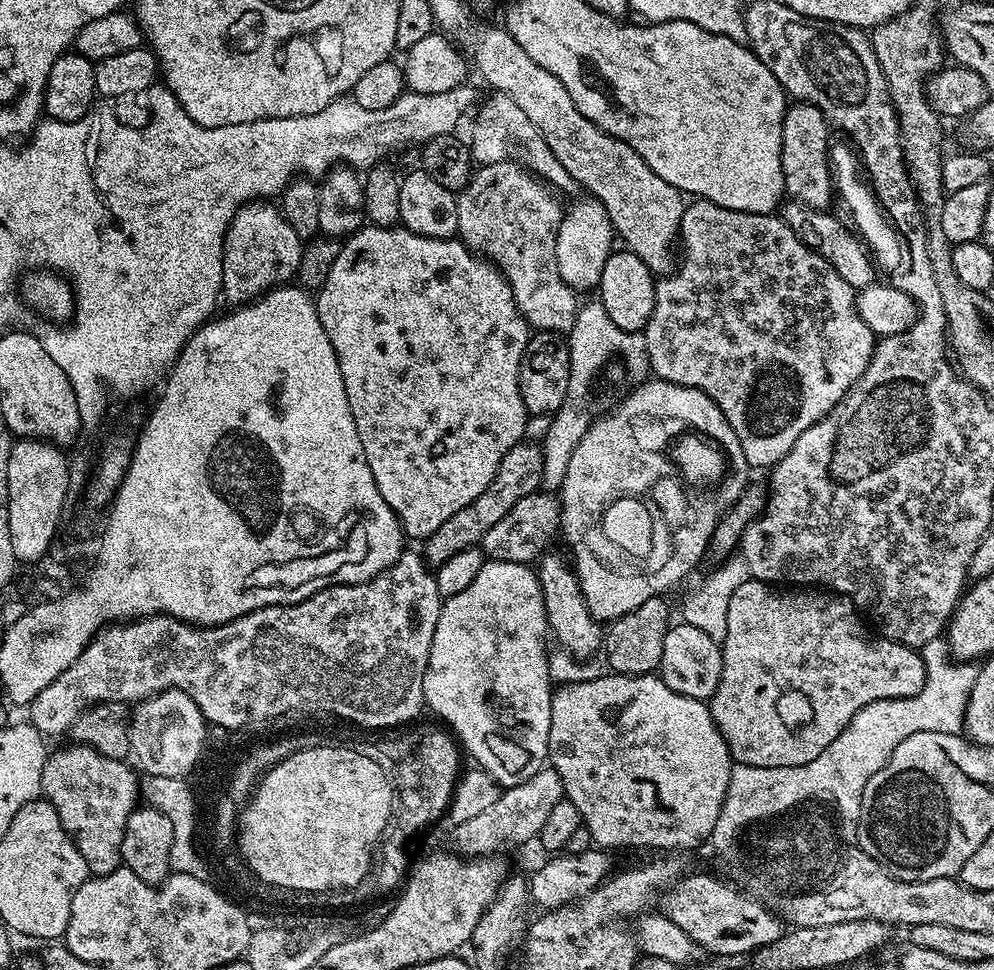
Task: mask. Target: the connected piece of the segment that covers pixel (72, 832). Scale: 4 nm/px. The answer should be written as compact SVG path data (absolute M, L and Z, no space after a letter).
M69 743L69 748L60 748L49 755L44 762L40 778L40 791L43 799L54 806L62 826L68 835L76 841L82 858L86 858L86 866L92 876L105 876L121 867L120 847L126 830L126 822L130 814L136 811L142 796L142 784L123 763L123 759L115 756L104 756L98 750L89 748L87 744Z

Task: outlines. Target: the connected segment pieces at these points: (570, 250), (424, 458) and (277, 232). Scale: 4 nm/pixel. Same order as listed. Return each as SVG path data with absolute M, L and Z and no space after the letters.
M595 198L576 200L567 205L556 239L558 274L577 293L583 294L587 288L595 289L602 278L602 266L614 250L614 229L604 206Z
M365 226L359 232L355 232L347 237L341 243L338 258L334 258L334 266L330 266L330 278L326 278L326 282L320 288L320 291L315 293L314 303L318 318L330 338L330 346L334 346L334 354L338 358L338 366L342 370L342 382L346 386L346 398L350 402L350 414L354 414L354 426L358 426L358 438L362 438L362 450L366 450L366 462L370 462L370 474L374 474L374 482L378 486L382 498L386 498L388 505L399 516L400 526L404 530L405 537L412 539L413 536L417 542L423 542L428 539L430 534L434 534L434 530L438 530L438 526L442 526L442 522L446 522L446 518L458 514L458 510L462 510L462 506L468 506L474 498L478 498L478 494L482 490L488 488L494 478L494 474L498 470L498 466L502 462L502 458L506 458L506 454L515 444L521 443L524 440L524 427L526 426L530 413L526 410L526 406L522 402L522 394L520 393L520 363L524 357L525 350L528 348L530 339L528 323L525 322L524 315L521 314L518 306L514 302L514 294L510 290L506 278L497 270L495 264L489 262L487 259L481 258L469 245L465 244L459 238L453 238L451 240L426 238L425 236L414 234L409 228L403 226L397 226L395 228Z
M253 202L240 208L230 226L228 234L224 239L224 287L222 289L223 299L229 300L232 306L243 306L251 304L253 300L263 297L264 293L277 287L284 286L295 277L296 267L300 265L300 259L304 253L304 244L300 236L294 234L292 227L286 222L284 213L279 207L272 208L268 202Z

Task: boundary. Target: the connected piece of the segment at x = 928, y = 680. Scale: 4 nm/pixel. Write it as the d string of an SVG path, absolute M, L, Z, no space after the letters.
M933 642L924 645L922 649L924 663L926 665L926 675L924 685L912 696L895 696L893 700L875 700L858 714L818 754L816 758L805 764L782 766L781 768L763 768L762 766L750 766L749 764L737 763L732 770L730 786L726 790L726 798L722 802L722 810L718 814L718 822L712 832L724 832L730 834L737 832L740 824L745 824L747 820L752 820L756 816L768 816L768 812L776 812L779 808L788 808L788 804L800 800L800 796L833 796L838 798L840 809L844 811L845 822L856 822L860 818L860 803L862 802L862 790L878 770L886 766L888 759L894 754L894 750L900 742L910 738L910 734L919 732L954 732L959 733L964 728L964 715L967 713L968 699L976 681L977 665L972 662L957 662L950 658L950 653L943 643Z

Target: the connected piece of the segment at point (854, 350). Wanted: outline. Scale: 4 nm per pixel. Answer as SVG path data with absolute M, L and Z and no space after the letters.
M693 199L691 203L685 207L684 217L680 223L679 239L684 240L684 261L675 265L671 274L665 275L656 281L656 297L654 298L654 314L650 314L650 322L643 331L644 335L644 354L646 364L652 367L651 375L657 380L665 380L671 384L685 384L687 388L701 388L708 397L718 406L718 410L722 410L722 414L726 418L726 422L730 422L730 426L734 430L734 434L738 434L738 442L742 442L742 454L746 454L746 462L753 469L766 468L775 466L786 453L794 446L794 442L798 442L798 438L806 430L810 430L810 426L814 426L826 414L830 414L830 410L834 410L834 406L844 395L851 390L854 385L862 378L862 374L866 370L866 366L872 360L872 351L875 350L878 338L870 330L870 326L866 326L866 322L862 322L862 318L856 309L857 289L850 286L850 282L846 282L846 278L842 278L842 274L838 274L838 270L834 270L834 266L830 266L830 262L826 262L826 258L822 258L810 246L806 246L798 238L798 234L794 234L794 230L790 230L790 226L779 215L776 214L754 214L753 212L739 212L738 210L730 210L718 206L709 200Z

